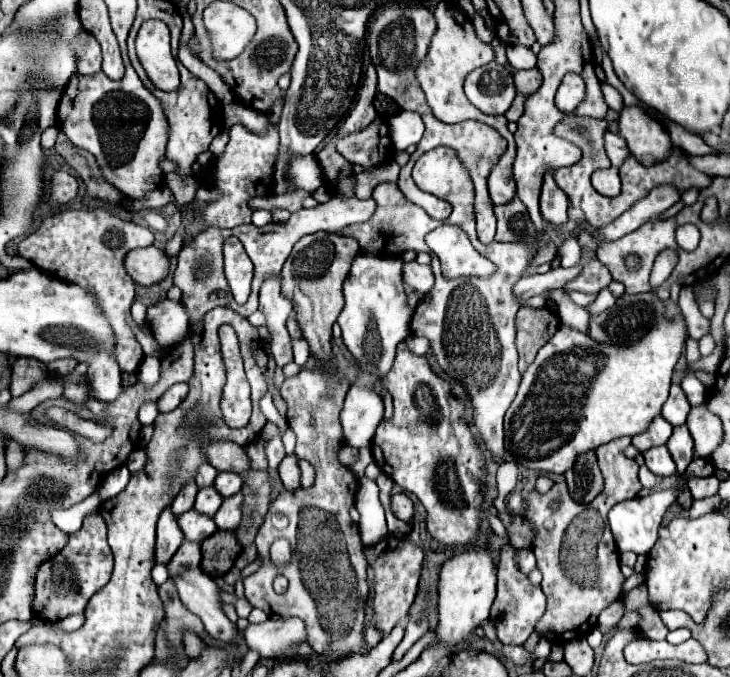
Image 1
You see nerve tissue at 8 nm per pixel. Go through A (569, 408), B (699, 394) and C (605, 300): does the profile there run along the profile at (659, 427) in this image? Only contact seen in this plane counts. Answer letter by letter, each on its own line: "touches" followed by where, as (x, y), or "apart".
A: touches (647, 426)
B: apart
C: apart

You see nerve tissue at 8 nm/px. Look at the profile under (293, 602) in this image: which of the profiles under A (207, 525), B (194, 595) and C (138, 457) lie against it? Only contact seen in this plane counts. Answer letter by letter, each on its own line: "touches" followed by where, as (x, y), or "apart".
A: apart
B: apart
C: apart

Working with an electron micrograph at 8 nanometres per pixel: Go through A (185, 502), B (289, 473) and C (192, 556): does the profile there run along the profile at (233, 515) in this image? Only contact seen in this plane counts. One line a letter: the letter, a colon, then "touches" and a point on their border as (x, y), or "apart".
A: apart
B: apart
C: apart

